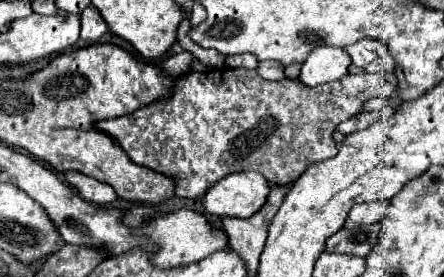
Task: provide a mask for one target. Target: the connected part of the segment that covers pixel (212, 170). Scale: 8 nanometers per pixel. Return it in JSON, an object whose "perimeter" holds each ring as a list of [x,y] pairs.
{"perimeter":[[[216,68],[210,72],[188,72],[176,78],[174,94],[166,102],[150,104],[134,114],[114,120],[102,120],[96,128],[110,134],[132,162],[172,176],[176,180],[176,196],[202,198],[206,188],[234,172],[260,172],[272,186],[296,182],[308,164],[336,156],[338,148],[332,134],[340,122],[356,116],[366,100],[374,96],[390,98],[394,90],[396,76],[390,72],[346,74],[330,84],[310,88],[298,78],[284,78],[278,82],[264,80],[256,68]]]}

